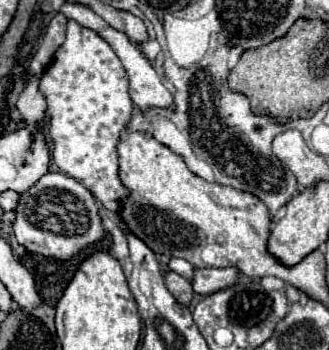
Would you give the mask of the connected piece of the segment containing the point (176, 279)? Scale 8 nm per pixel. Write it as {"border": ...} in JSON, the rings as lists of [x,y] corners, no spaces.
{"border":[[[168,272],[164,276],[164,282],[166,282],[166,288],[172,292],[172,296],[180,302],[180,304],[190,304],[192,296],[194,296],[194,290],[192,290],[192,284],[182,278],[180,274],[176,272]]]}

